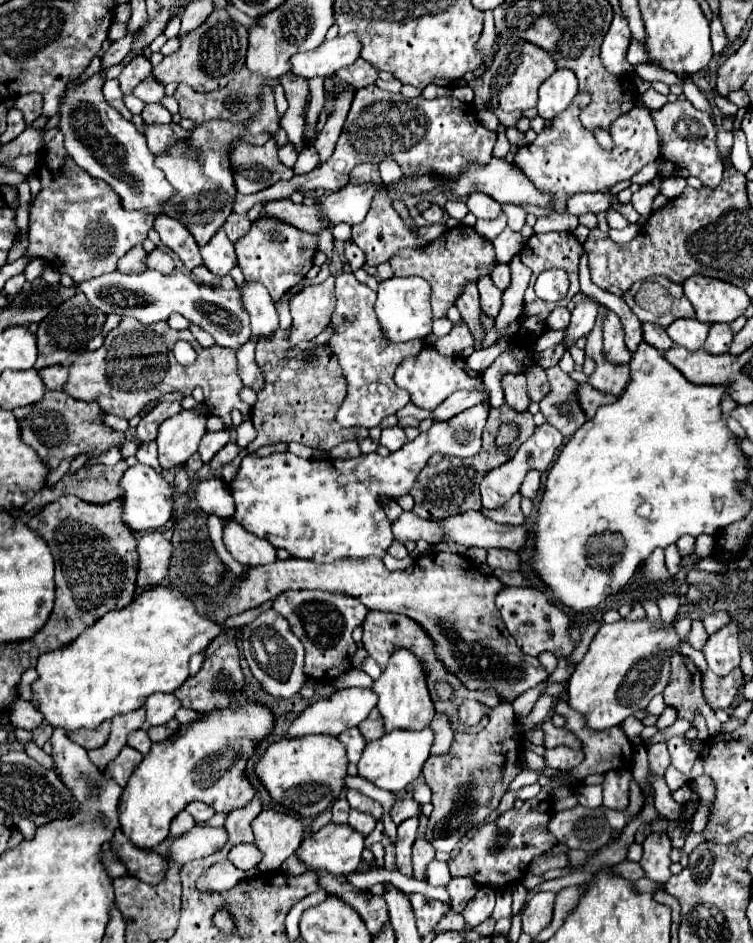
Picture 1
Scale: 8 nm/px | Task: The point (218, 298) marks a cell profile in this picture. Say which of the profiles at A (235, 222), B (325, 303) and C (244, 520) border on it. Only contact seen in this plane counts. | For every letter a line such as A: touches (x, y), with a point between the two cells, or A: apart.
A: apart
B: apart
C: apart

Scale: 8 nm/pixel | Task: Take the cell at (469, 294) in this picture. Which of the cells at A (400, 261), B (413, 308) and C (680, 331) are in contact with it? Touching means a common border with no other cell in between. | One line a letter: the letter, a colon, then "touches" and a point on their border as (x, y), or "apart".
A: touches (463, 291)
B: apart
C: apart

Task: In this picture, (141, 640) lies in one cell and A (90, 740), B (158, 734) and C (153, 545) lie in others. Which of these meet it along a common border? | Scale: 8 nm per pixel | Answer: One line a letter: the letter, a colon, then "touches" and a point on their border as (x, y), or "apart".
A: touches (88, 728)
B: apart
C: touches (154, 586)

